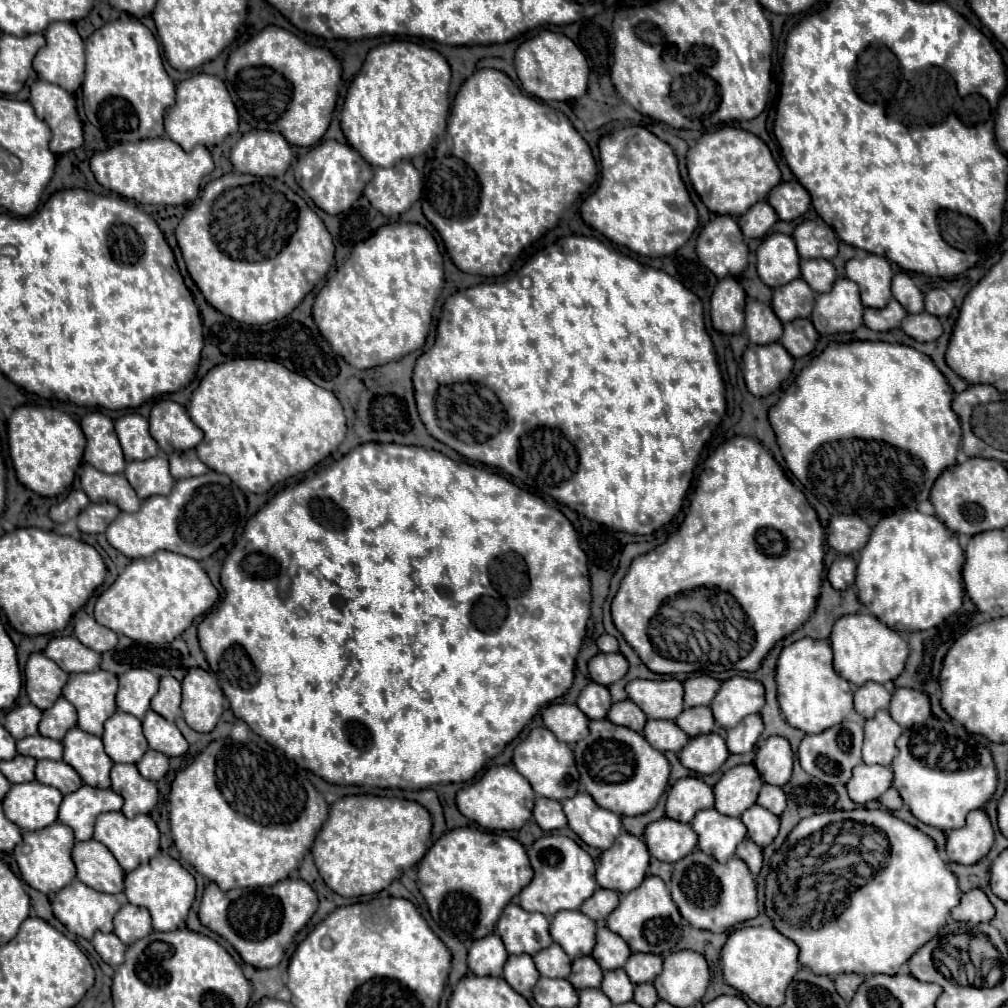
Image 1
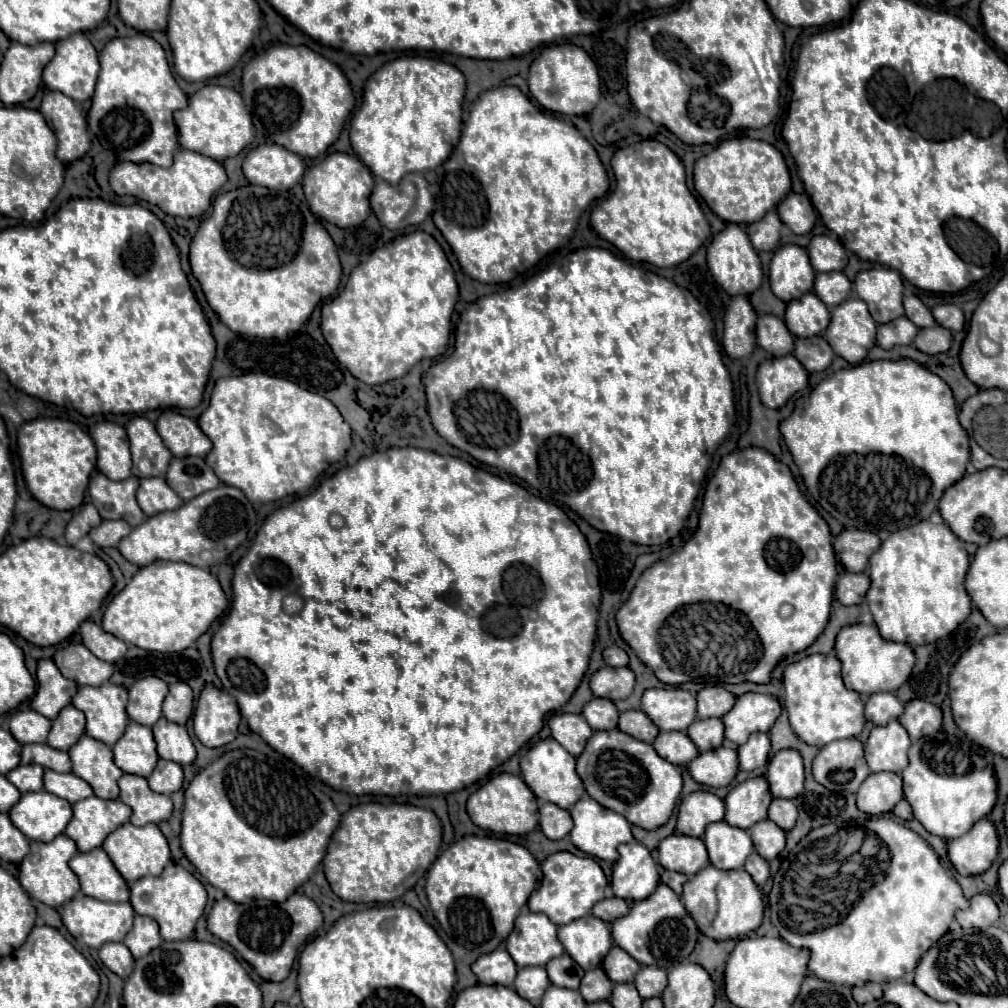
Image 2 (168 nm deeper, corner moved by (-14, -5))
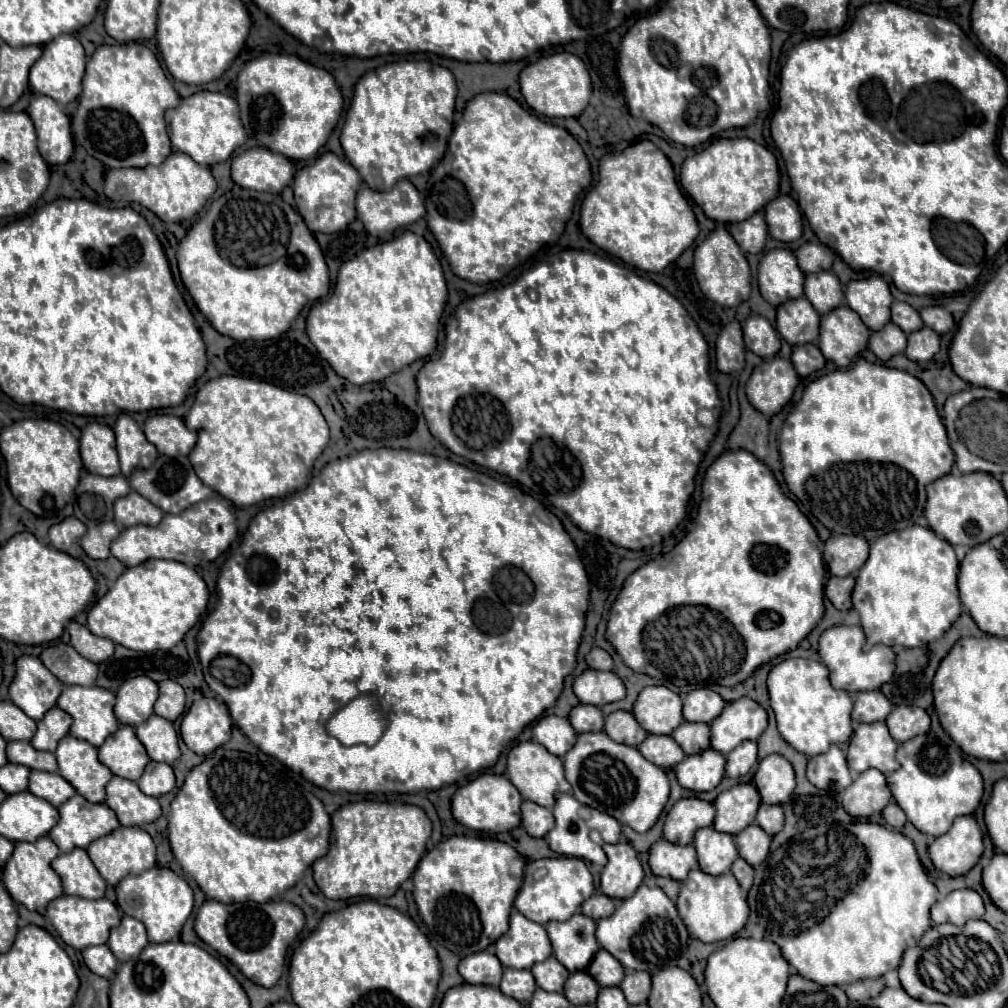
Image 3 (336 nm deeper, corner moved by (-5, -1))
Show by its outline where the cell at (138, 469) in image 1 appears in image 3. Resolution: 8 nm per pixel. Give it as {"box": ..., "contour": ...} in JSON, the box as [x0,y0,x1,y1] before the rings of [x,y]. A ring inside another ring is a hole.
{"box":[114,490,164,528],"contour":[[[134,490],[114,502],[114,514],[116,514],[116,520],[120,520],[126,528],[136,524],[156,526],[164,516],[164,512],[158,506],[150,504],[150,500],[146,500],[144,496],[138,496],[138,492]]]}

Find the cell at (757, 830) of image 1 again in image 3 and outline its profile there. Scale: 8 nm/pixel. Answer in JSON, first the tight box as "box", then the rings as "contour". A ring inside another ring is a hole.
{"box":[734,824,772,866],"contour":[[[750,824],[740,834],[734,836],[734,842],[738,846],[740,856],[750,866],[758,866],[768,856],[768,848],[770,848],[772,838],[766,832],[762,832],[762,828],[758,828],[758,824]]]}

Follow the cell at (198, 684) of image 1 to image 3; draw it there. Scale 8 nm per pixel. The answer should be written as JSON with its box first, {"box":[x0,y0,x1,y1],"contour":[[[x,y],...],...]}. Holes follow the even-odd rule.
{"box":[180,698,232,754],"contour":[[[200,698],[192,702],[182,718],[180,734],[196,754],[210,754],[230,740],[232,720],[228,708],[218,698]]]}

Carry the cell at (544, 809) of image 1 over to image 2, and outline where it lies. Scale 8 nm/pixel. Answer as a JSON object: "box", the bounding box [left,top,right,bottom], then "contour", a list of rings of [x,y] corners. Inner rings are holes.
{"box":[539,802,571,840],"contour":[[[539,802],[539,826],[549,840],[561,840],[571,832],[571,814],[555,804]]]}

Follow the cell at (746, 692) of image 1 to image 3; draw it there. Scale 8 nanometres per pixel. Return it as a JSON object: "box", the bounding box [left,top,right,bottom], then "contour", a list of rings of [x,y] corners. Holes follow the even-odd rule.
{"box":[712,696,768,754],"contour":[[[748,696],[728,702],[718,720],[712,720],[712,748],[728,754],[742,740],[758,740],[768,726],[768,712]]]}

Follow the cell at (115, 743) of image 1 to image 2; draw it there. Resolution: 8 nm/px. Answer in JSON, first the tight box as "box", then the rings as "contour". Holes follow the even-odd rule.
{"box":[113,720,159,778],"contour":[[[133,720],[127,724],[125,734],[113,746],[113,762],[127,774],[137,774],[147,778],[159,756],[155,750],[155,740],[151,736],[151,728],[143,724],[135,724]]]}

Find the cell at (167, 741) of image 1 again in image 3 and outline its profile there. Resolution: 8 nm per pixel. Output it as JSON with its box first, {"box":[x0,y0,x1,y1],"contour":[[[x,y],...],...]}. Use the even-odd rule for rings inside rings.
{"box":[136,714,180,764],"contour":[[[152,714],[150,720],[136,726],[136,736],[144,744],[148,756],[152,760],[172,764],[174,760],[180,758],[178,734],[176,734],[172,722],[168,722],[166,718]]]}

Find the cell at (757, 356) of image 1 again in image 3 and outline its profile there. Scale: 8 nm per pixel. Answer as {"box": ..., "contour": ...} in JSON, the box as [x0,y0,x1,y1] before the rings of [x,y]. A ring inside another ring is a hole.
{"box":[746,358,798,414],"contour":[[[786,358],[764,360],[748,378],[746,394],[750,404],[762,414],[776,414],[792,398],[798,386],[798,374]]]}

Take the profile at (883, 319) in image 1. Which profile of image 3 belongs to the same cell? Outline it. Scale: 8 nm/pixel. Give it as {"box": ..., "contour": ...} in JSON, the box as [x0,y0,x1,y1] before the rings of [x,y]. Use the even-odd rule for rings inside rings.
{"box":[868,322,906,360],"contour":[[[890,322],[886,328],[872,332],[868,346],[880,360],[888,360],[890,356],[906,350],[906,334],[894,322]]]}

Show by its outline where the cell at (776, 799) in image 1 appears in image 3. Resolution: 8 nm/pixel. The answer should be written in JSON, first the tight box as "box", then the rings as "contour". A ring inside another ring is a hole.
{"box":[756,804,784,836],"contour":[[[760,804],[758,814],[756,814],[758,826],[762,826],[770,836],[782,830],[784,826],[784,812],[780,804]]]}

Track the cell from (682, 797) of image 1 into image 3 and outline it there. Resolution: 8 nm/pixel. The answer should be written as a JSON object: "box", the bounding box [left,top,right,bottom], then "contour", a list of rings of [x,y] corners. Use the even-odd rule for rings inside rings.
{"box":[664,798,716,844],"contour":[[[682,798],[678,800],[666,816],[664,838],[674,844],[690,844],[698,828],[710,826],[714,822],[716,810],[712,802],[702,798]]]}

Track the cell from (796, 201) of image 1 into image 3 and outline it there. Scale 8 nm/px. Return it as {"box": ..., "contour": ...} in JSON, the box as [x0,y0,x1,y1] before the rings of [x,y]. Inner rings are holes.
{"box":[764,194,802,242],"contour":[[[784,194],[776,196],[766,204],[764,216],[768,222],[768,232],[772,238],[782,240],[782,242],[792,242],[800,238],[802,234],[802,212],[798,208],[798,202]]]}

